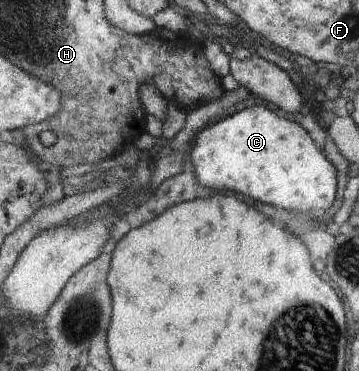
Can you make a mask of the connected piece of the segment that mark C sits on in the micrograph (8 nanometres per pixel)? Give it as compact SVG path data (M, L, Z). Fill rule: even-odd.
M260 105L244 108L201 130L191 151L191 163L196 179L199 179L204 187L241 193L293 214L308 214L316 209L324 211L334 201L336 189L334 165L314 145L314 141L300 124L278 117L276 113Z

